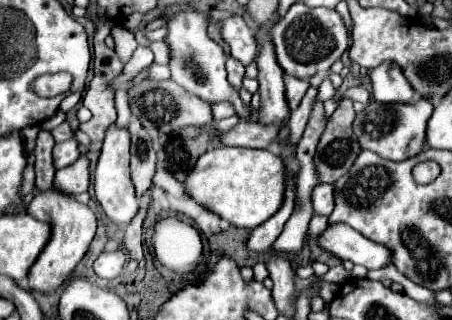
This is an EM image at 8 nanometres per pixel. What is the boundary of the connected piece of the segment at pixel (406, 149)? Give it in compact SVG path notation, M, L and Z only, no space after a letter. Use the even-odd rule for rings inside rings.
M418 97L412 105L384 105L378 101L370 101L370 105L364 107L364 111L358 113L354 119L354 135L362 149L374 151L382 159L404 161L418 155L424 147L426 123L432 115L432 109L432 103L424 101L424 97Z

